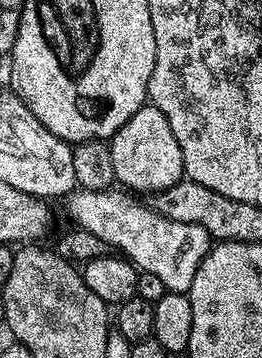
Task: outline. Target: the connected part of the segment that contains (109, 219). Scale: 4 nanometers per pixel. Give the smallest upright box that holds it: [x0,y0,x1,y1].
[69,188,212,293]

